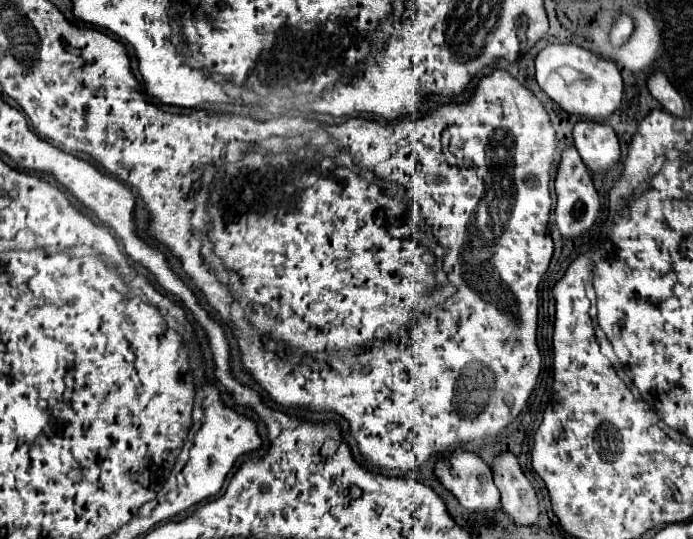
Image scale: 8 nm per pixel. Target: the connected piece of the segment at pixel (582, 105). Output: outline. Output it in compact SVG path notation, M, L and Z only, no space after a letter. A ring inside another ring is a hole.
M548 45L546 49L542 49L536 57L536 81L554 101L558 101L558 105L566 113L578 115L582 119L604 121L622 103L624 85L622 85L622 77L620 77L618 67L612 61L604 61L604 59L600 59L600 57L592 55L590 51L576 47L576 45ZM548 49L550 49L550 57L548 57ZM560 65L566 65L566 67L580 71L582 77L572 81L572 83L566 83L562 77L554 75L554 71Z

